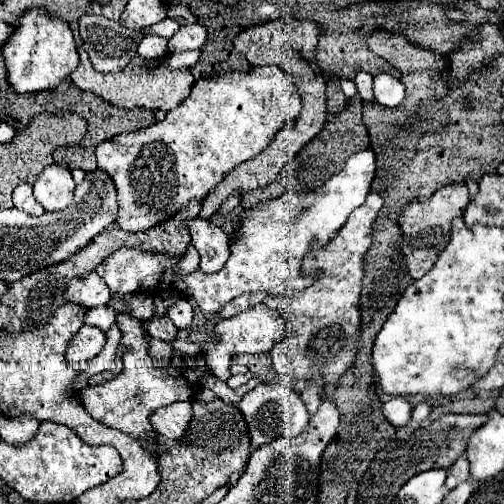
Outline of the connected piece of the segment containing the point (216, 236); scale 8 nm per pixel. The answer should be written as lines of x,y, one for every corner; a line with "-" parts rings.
194,217
186,219
186,227
190,233
190,245
200,255
200,269
208,273
216,273
224,267
226,259
230,257
228,249
228,235
222,231
222,227

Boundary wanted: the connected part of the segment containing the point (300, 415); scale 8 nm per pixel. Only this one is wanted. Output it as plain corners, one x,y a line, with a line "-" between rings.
260,383
258,387
254,387
252,391
248,391
242,397
238,407
244,413
246,423
248,423
252,449
256,449
264,443
270,443
274,437
280,437
280,435
296,437
296,435
300,435
300,431
306,429
306,425
310,421
310,413
306,409
304,401
300,399
300,395
282,383
272,383
270,387
268,387
268,383

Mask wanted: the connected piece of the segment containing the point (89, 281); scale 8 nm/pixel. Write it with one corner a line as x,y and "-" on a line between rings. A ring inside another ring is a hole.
90,273
80,279
70,279
64,291
64,299
80,303
84,307
106,305
110,299
110,289
98,273

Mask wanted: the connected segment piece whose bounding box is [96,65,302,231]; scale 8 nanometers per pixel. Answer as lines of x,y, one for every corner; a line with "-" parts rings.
274,65
250,67
248,71
224,71
206,79
198,79
192,85
190,95
178,107
168,111
162,123
134,133
122,133
96,145
98,167
108,171
116,183
120,199
120,215
116,225
124,227
124,231
144,231
168,219
172,211
180,211
188,199
204,199
228,171
256,157
264,147
268,147
272,135
276,135
286,121
300,115
300,109
302,99
292,77

